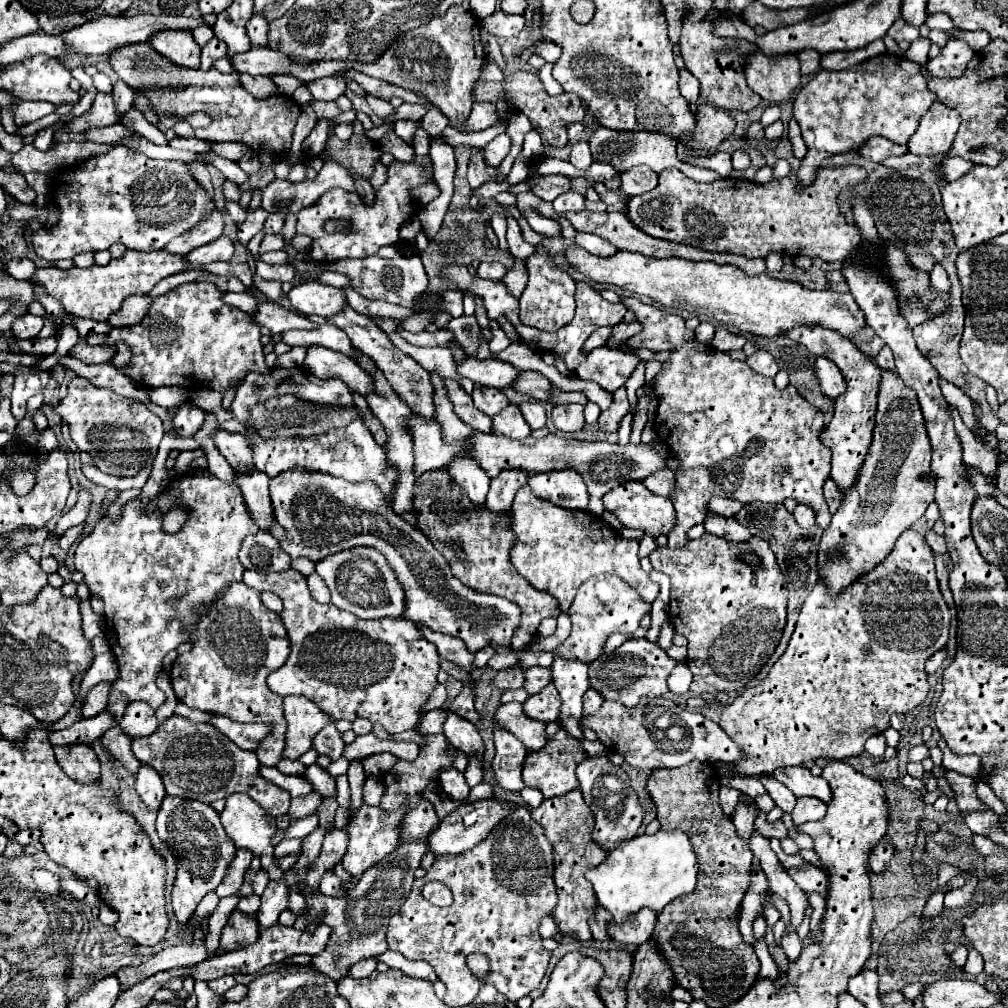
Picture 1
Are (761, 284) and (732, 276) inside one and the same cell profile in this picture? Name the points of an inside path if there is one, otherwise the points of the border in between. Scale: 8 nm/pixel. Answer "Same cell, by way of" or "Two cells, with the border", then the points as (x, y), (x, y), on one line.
Same cell, by way of (742, 291)

